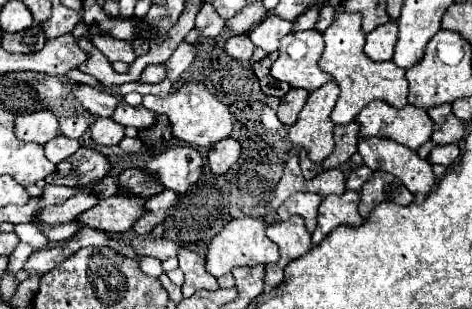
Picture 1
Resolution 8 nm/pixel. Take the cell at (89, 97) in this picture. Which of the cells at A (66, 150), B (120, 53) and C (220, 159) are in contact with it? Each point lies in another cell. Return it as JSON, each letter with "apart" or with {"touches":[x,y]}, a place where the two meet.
{"A":"apart","B":"apart","C":"apart"}

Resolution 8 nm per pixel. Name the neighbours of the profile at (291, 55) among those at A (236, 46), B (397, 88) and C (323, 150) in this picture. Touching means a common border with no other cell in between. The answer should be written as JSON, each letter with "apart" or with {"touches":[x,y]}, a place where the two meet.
{"A":"apart","B":{"touches":[320,56]},"C":{"touches":[320,86]}}

